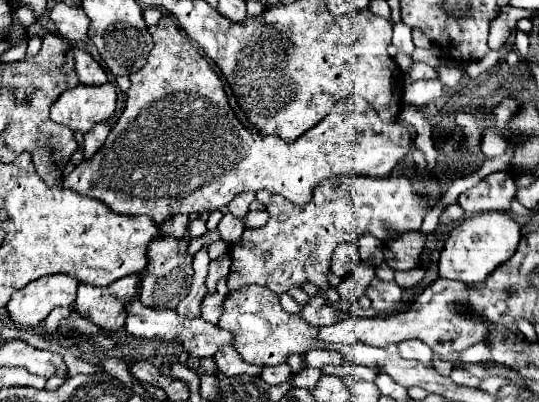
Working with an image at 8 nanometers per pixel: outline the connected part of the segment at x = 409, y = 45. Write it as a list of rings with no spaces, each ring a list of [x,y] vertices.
[[[393,23],[393,39],[391,39],[393,47],[399,49],[399,51],[405,51],[405,53],[413,53],[415,45],[411,41],[411,27],[407,27],[405,23]]]

